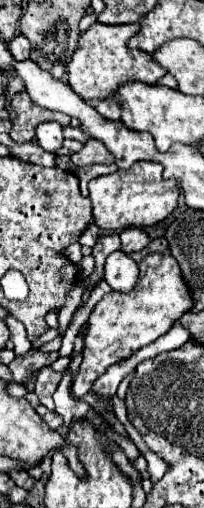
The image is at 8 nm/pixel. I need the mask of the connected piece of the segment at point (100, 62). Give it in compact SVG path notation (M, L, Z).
M95 22L89 30L81 32L75 56L71 58L71 64L67 64L67 80L77 96L81 96L83 100L103 100L103 98L111 98L115 90L127 80L157 84L157 80L167 74L167 70L161 68L157 62L153 62L149 54L127 48L127 40L137 30L139 24L111 26L111 24Z

